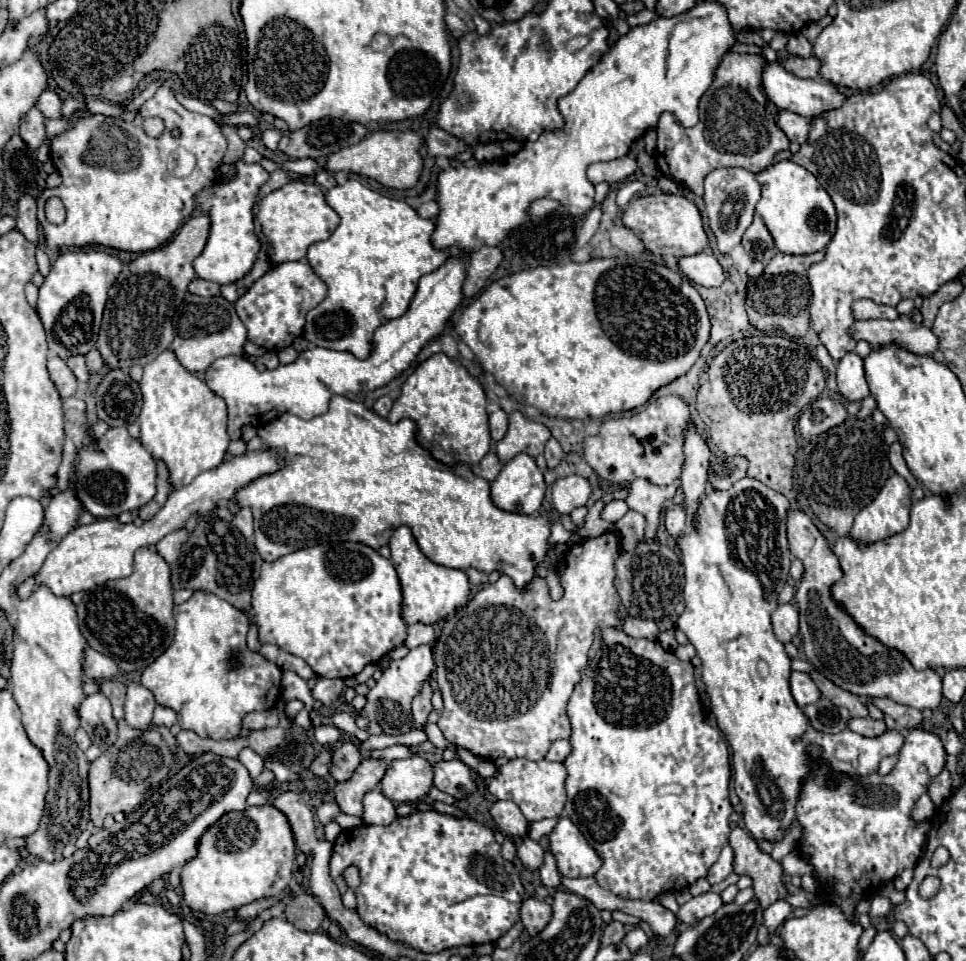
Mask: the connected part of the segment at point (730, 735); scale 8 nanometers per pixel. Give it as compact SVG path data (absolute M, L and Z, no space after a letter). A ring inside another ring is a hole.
M744 477L728 491L708 493L698 507L698 529L678 539L684 563L684 603L686 609L678 617L676 627L690 639L702 659L702 681L710 697L710 711L716 715L720 731L726 735L732 747L732 767L736 795L744 805L744 829L756 841L782 841L784 833L796 823L796 803L804 783L810 779L816 765L828 767L828 785L836 787L842 777L868 777L878 771L878 763L884 757L898 755L904 737L898 731L886 731L878 739L868 739L852 733L850 729L826 735L816 731L802 709L790 695L790 657L784 645L772 631L772 613L778 607L778 593L782 591L788 569L790 553L786 543L786 511L788 499L766 487L764 483ZM810 747L818 747L818 757L810 755Z

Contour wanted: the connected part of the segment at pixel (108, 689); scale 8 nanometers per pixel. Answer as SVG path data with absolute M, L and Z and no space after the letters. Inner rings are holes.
M112 679L112 681L104 681L100 691L110 699L112 703L112 713L114 719L122 719L124 717L124 697L126 697L126 687L124 683Z

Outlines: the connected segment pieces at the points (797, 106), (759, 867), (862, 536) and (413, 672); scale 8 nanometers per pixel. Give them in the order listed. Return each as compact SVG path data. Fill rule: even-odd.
M778 61L776 63L766 63L766 71L762 73L762 87L768 95L768 99L784 111L792 111L800 117L806 117L810 121L822 117L824 113L838 109L846 103L846 95L838 91L838 87L834 87L828 81L814 81L814 79L798 79L794 75L790 75Z
M742 827L732 829L730 845L734 849L734 871L738 875L752 877L752 887L762 909L770 907L774 901L790 899L790 893L784 887L782 865L776 863L770 855L762 853L756 841Z
M892 475L878 497L866 505L854 519L850 535L858 543L872 543L896 535L908 527L912 505L912 487L900 475Z
M420 645L420 647L412 649L404 659L392 661L390 667L382 673L382 677L376 681L376 685L366 695L368 703L364 707L364 715L370 721L378 721L378 725L388 735L408 733L410 731L410 705L412 705L412 699L422 691L422 687L430 679L434 667L436 665L434 665L434 657L432 657L432 649L428 645Z

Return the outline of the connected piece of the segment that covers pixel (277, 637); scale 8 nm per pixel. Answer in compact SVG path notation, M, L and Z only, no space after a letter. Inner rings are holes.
M322 543L264 563L252 591L252 611L260 627L260 643L280 645L328 679L358 675L368 663L376 663L392 649L404 645L408 631L402 619L402 589L396 569L378 551L362 543Z

